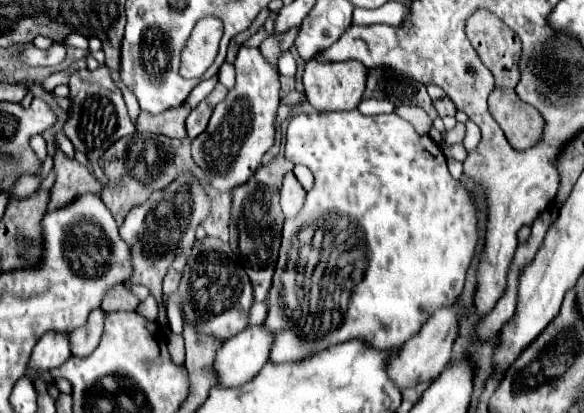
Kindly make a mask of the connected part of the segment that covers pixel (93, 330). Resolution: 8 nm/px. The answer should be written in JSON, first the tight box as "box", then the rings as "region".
{"box":[68,309,104,357],"region":[[[96,309],[96,311],[90,313],[90,319],[84,327],[80,327],[80,329],[76,329],[68,335],[72,355],[76,355],[76,357],[90,355],[100,343],[100,337],[102,337],[102,331],[104,331],[102,327],[104,327],[104,311]]]}

